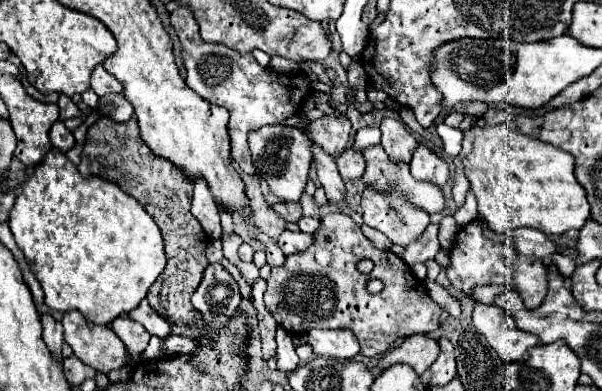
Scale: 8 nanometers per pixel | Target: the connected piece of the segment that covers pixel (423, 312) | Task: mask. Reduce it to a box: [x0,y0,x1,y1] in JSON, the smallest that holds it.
[264,211,442,357]

